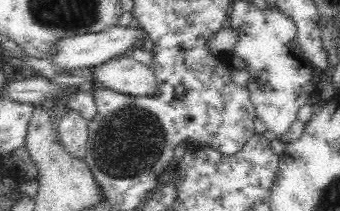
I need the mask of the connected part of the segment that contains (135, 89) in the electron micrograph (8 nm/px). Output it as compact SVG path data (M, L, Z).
M130 54L96 66L93 75L99 86L135 99L152 97L157 93L157 79L153 68L135 61Z

